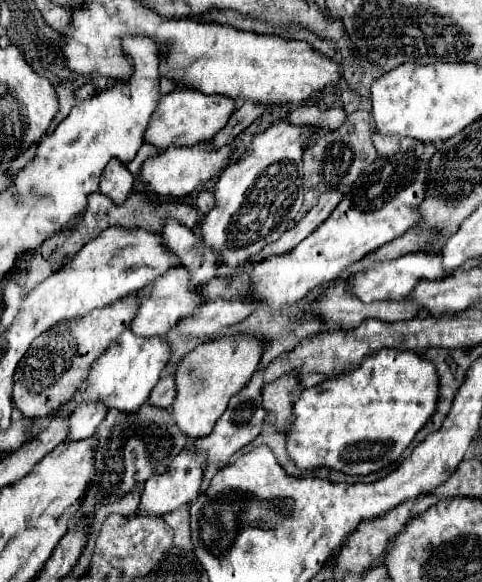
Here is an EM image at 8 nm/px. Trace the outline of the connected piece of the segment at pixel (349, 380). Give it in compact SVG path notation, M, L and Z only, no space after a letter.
M380 350L362 362L360 368L328 378L312 388L304 388L294 404L294 424L288 430L288 454L298 468L326 466L350 476L366 476L396 462L412 444L414 436L432 418L438 404L436 366L416 352Z

